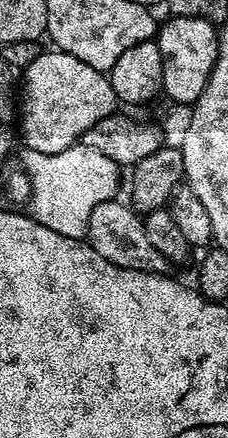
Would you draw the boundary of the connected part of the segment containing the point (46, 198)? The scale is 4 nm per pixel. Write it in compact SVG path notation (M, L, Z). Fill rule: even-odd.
M78 141L72 144L71 147L65 149L63 152L53 153L39 153L31 150L24 150L23 164L21 164L21 170L27 175L28 181L31 183L31 196L29 198L29 214L32 219L35 219L41 225L45 225L49 229L53 229L53 233L61 233L65 237L70 239L83 239L87 234L87 226L89 225L89 213L101 205L105 201L116 198L120 193L119 191L119 174L121 174L121 168L119 164L109 161L109 157L101 157L101 153L97 153L97 149L89 149L89 145L85 145L83 142Z

